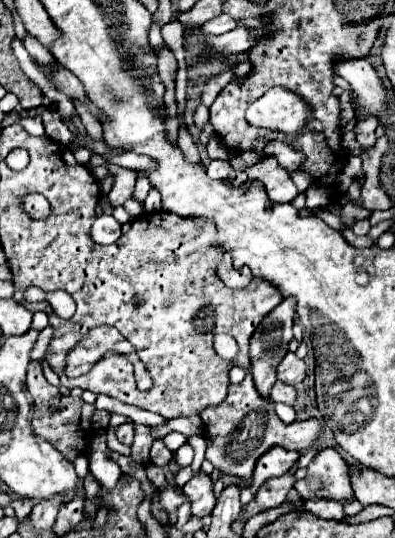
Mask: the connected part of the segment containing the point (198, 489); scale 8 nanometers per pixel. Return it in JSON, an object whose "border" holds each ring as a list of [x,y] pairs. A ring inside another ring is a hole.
{"border":[[[196,472],[186,484],[184,488],[186,496],[190,498],[192,504],[192,514],[202,518],[206,514],[210,514],[210,510],[214,508],[214,490],[212,490],[212,476],[206,472]]]}

